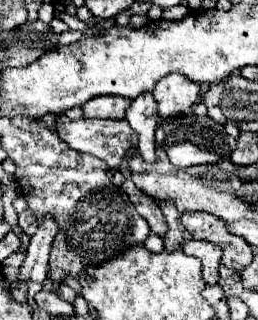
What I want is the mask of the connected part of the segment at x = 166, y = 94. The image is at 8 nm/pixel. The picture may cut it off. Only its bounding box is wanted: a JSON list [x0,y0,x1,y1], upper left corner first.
[153,74,199,118]

